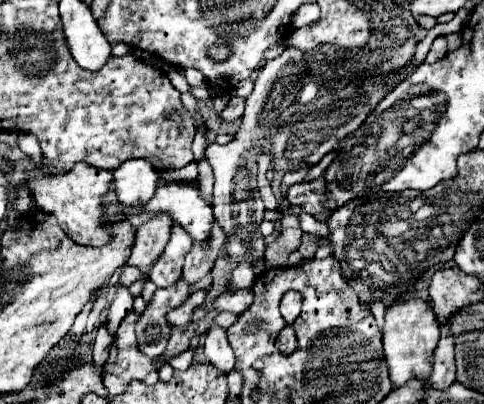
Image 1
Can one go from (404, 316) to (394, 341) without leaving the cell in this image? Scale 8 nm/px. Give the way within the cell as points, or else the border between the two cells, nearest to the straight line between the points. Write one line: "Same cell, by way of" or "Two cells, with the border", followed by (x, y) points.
Same cell, by way of (405, 331)

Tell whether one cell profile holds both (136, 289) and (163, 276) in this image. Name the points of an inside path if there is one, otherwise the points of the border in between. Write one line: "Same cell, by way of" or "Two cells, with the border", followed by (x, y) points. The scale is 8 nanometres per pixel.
Two cells, with the border (149, 279), (149, 273), (153, 265), (158, 261), (158, 258), (160, 258), (168, 245), (171, 236), (171, 225), (173, 225)

